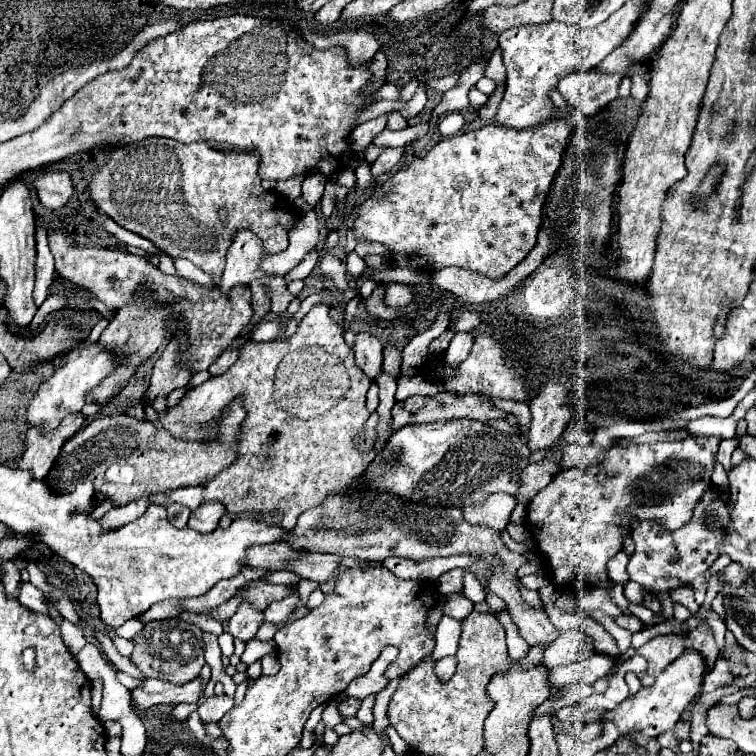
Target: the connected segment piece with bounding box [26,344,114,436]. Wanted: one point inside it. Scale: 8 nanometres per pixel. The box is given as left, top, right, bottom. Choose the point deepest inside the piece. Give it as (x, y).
(63, 393)

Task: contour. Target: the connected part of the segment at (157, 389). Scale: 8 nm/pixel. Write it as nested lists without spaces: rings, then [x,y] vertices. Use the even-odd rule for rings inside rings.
[[[170,340],[164,354],[154,364],[150,388],[146,392],[146,402],[148,404],[154,404],[156,396],[166,398],[172,390],[184,388],[188,384],[190,372],[186,368],[182,368],[180,364],[176,364],[178,362],[178,352],[176,350],[178,350],[178,344],[174,344],[174,340]]]

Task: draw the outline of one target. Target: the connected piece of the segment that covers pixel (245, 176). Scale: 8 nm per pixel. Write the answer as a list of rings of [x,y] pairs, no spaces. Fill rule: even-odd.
[[[146,138],[112,152],[110,160],[98,168],[90,184],[92,200],[98,210],[112,218],[118,226],[154,242],[162,252],[176,258],[186,258],[210,276],[222,276],[226,252],[238,230],[254,232],[264,246],[264,252],[282,252],[288,248],[288,232],[298,218],[292,202],[274,190],[264,190],[258,176],[258,156],[218,152],[206,142],[182,144],[170,138]],[[218,210],[226,210],[226,222],[220,220]]]

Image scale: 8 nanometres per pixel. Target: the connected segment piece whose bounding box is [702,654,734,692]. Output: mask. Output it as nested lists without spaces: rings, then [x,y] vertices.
[[[719,654],[718,660],[716,660],[716,666],[710,672],[710,676],[704,676],[702,690],[704,692],[712,692],[712,690],[716,690],[716,688],[720,688],[724,684],[730,684],[732,680],[734,680],[734,676],[730,674],[730,664]]]

